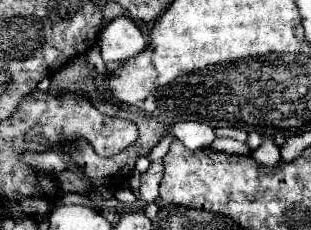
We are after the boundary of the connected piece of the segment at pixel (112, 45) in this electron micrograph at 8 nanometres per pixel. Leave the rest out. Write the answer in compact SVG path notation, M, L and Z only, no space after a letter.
M115 17L109 23L111 29L105 27L103 35L99 37L103 61L127 61L147 47L145 35L135 23L129 23L127 17Z

